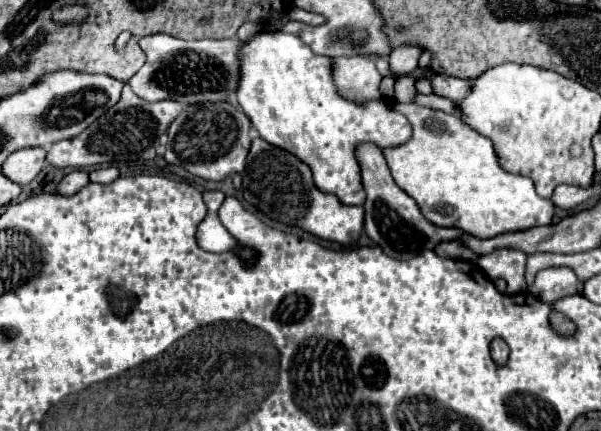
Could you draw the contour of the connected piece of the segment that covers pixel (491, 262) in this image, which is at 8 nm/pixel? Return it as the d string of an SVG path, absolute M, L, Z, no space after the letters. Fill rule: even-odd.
M497 250L497 254L481 256L479 266L485 270L485 274L495 280L503 278L507 282L505 294L517 294L525 292L525 260L527 256L521 254L519 250Z

